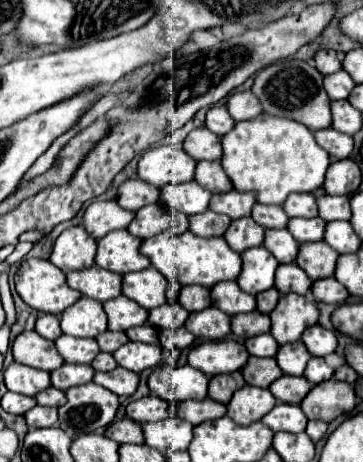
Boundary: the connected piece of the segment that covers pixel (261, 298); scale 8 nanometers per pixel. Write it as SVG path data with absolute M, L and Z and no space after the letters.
M269 288L267 292L257 294L257 310L259 310L259 312L269 314L269 312L275 308L275 304L277 304L279 296L281 296L281 294L279 294L279 290L277 290L277 288Z

